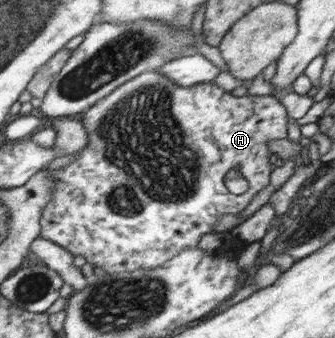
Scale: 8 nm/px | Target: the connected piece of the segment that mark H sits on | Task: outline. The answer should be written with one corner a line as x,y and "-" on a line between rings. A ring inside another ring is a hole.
148,71
142,73
136,78
132,78
122,86
116,87
85,114
81,119
88,131
90,140
88,144
77,153
69,165
49,170
49,176
55,178
55,187
53,188
52,200
45,206
42,212
41,233
39,237
50,240
69,250
75,256
83,256
90,265
100,267
105,274
134,273
136,270
145,269
147,272
162,267
162,265
172,261
176,254
183,252
189,246
198,246
204,234
214,233
214,228
218,220
224,214
238,215
242,210
250,206
250,202
258,196
260,190
264,190
270,184
273,166
271,165
270,154
272,154
269,142
271,140
281,140
289,136
288,111
280,102
278,96
252,96
250,94
244,97
232,96
224,88
220,88
214,83
200,83
189,87
183,87
176,84
170,77
167,77
162,71
-
230,170
241,171
246,178
249,189
239,196
232,194
224,182

